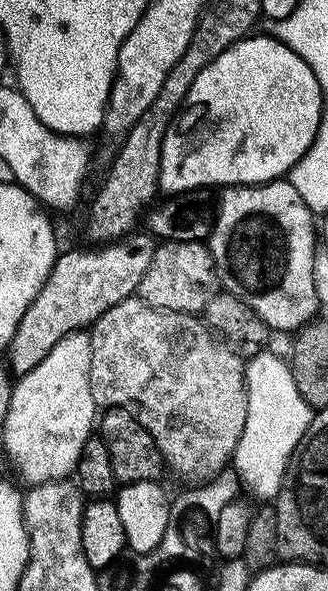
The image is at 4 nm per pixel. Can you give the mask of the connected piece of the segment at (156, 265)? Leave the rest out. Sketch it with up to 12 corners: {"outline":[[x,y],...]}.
{"outline":[[202,241],[154,247],[137,296],[160,310],[200,313],[211,269]]}

